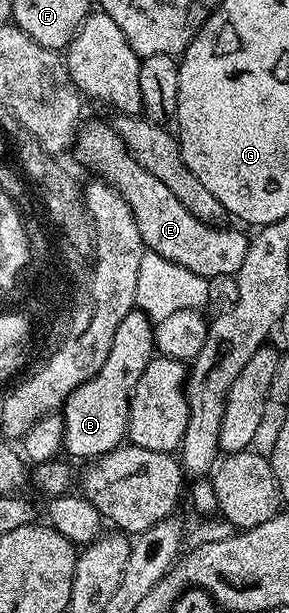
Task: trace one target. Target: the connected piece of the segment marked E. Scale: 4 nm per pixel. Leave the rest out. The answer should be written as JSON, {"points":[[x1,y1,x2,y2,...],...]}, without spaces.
{"points":[[84,122,77,132,74,151,81,166,99,171,98,178,125,197,147,251,157,253,209,281,216,281,222,275,234,277,241,269,247,253,248,236,197,221,197,217,193,217,193,213,173,197,172,190,164,182,157,181,137,163,110,122]]}

